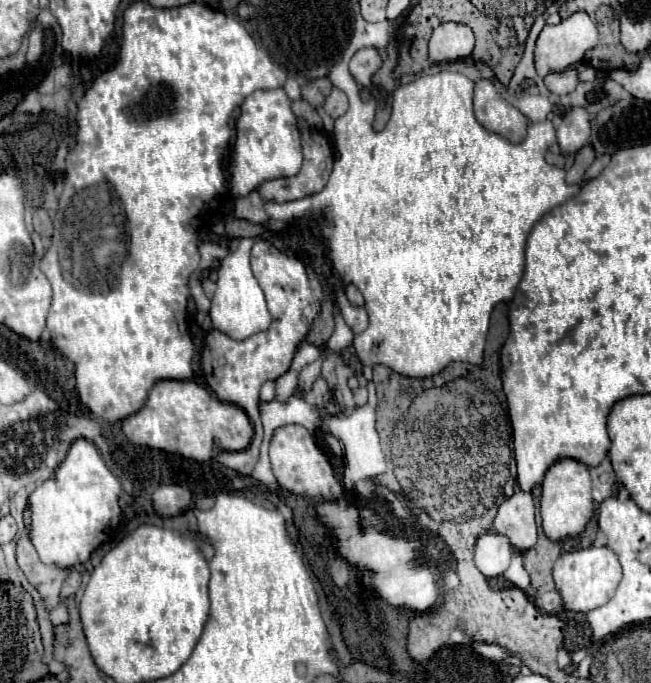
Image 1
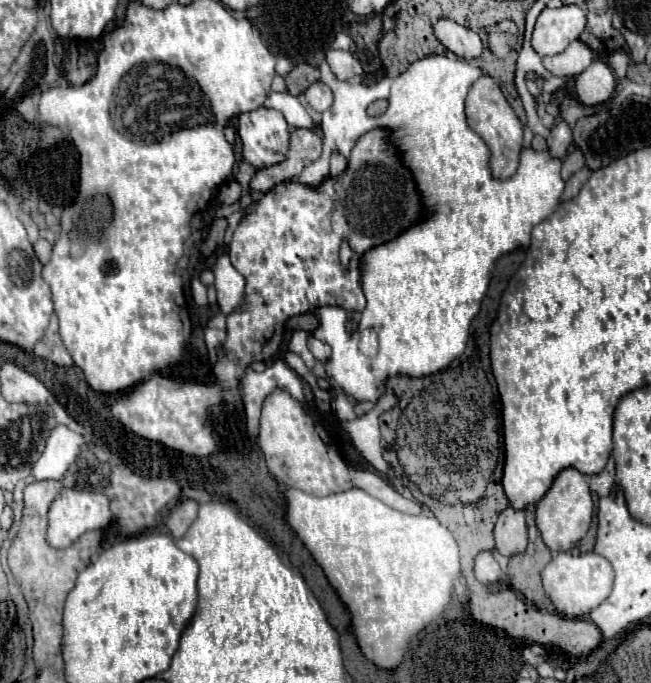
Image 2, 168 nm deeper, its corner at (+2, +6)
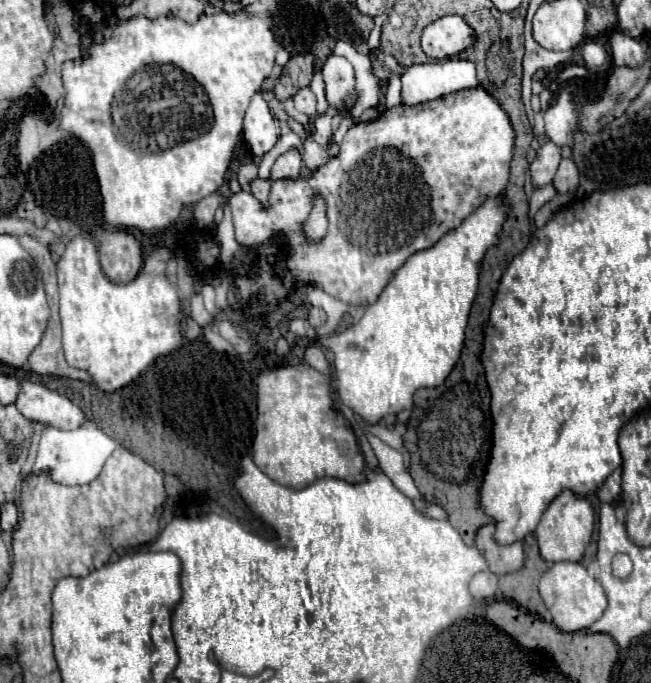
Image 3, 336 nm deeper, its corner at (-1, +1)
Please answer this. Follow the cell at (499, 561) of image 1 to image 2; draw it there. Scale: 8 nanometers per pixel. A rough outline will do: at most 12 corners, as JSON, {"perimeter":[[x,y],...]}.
{"perimeter":[[491,552],[475,558],[475,576],[483,584],[495,584],[501,568]]}

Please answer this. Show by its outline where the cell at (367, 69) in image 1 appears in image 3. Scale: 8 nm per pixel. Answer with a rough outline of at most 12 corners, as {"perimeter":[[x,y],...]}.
{"perimeter":[[330,55],[322,67],[326,99],[344,109],[354,101],[354,69]]}

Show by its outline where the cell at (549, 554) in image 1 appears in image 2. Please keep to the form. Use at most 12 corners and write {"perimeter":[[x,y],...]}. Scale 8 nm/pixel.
{"perimeter":[[527,510],[529,546],[507,566],[509,586],[539,610],[551,602],[541,588],[541,568],[551,552]]}

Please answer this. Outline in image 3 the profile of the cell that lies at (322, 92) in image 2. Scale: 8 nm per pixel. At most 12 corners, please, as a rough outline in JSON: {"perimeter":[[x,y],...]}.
{"perimeter":[[310,87],[294,95],[300,113],[316,117],[316,95]]}

